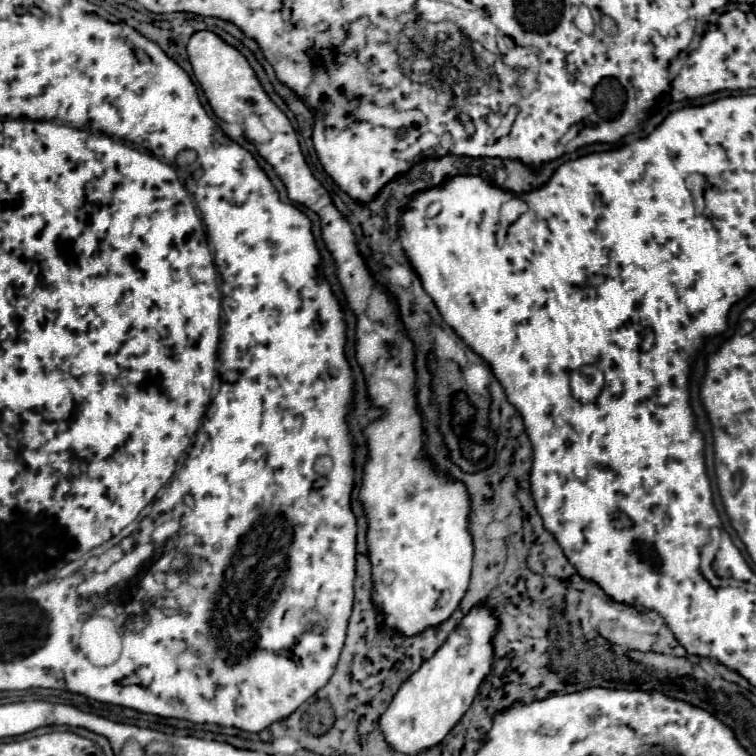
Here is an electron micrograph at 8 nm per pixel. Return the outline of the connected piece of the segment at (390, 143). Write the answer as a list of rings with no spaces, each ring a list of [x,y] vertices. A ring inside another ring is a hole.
[[[353,122],[349,128],[327,128],[324,123],[315,123],[313,128],[313,146],[317,150],[319,162],[333,182],[345,190],[353,192],[353,200],[369,204],[377,198],[381,188],[391,182],[395,176],[407,174],[407,162],[395,158],[397,150],[407,146],[407,140],[397,140],[395,132],[389,128],[371,128],[367,122]]]

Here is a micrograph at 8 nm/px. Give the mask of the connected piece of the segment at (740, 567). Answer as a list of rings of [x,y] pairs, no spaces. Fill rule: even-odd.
[[[721,540],[719,552],[715,556],[715,574],[717,576],[731,576],[735,580],[749,580],[755,578],[751,568],[747,566],[745,558],[737,550],[731,540]]]

